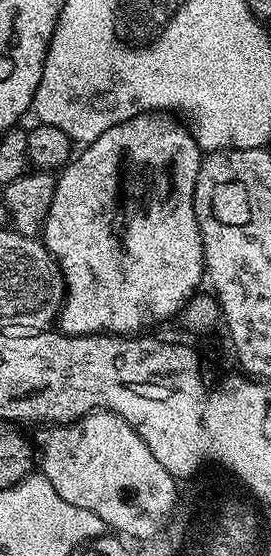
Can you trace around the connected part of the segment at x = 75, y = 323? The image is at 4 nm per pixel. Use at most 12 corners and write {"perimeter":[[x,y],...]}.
{"perimeter":[[137,114],[56,175],[62,334],[136,335],[203,282],[203,151]]}

